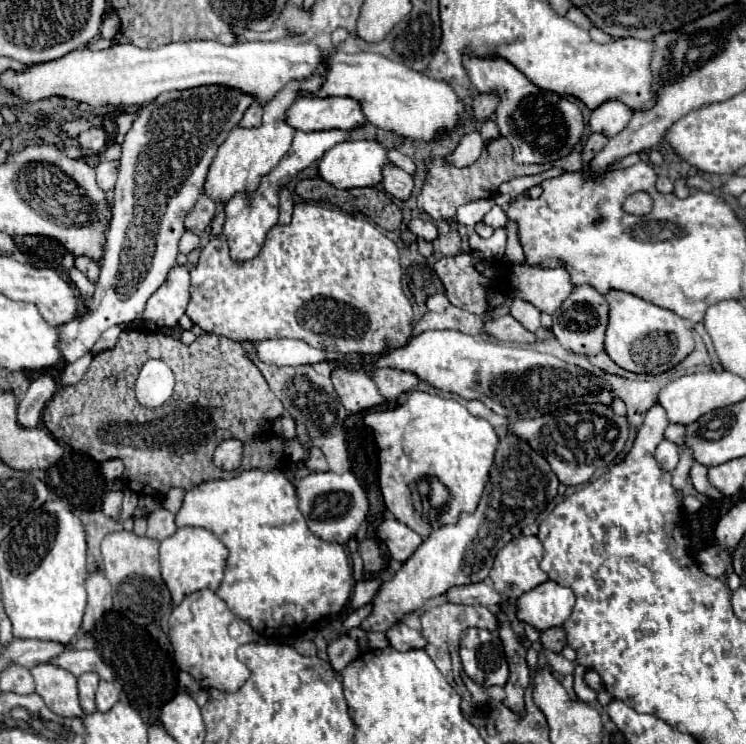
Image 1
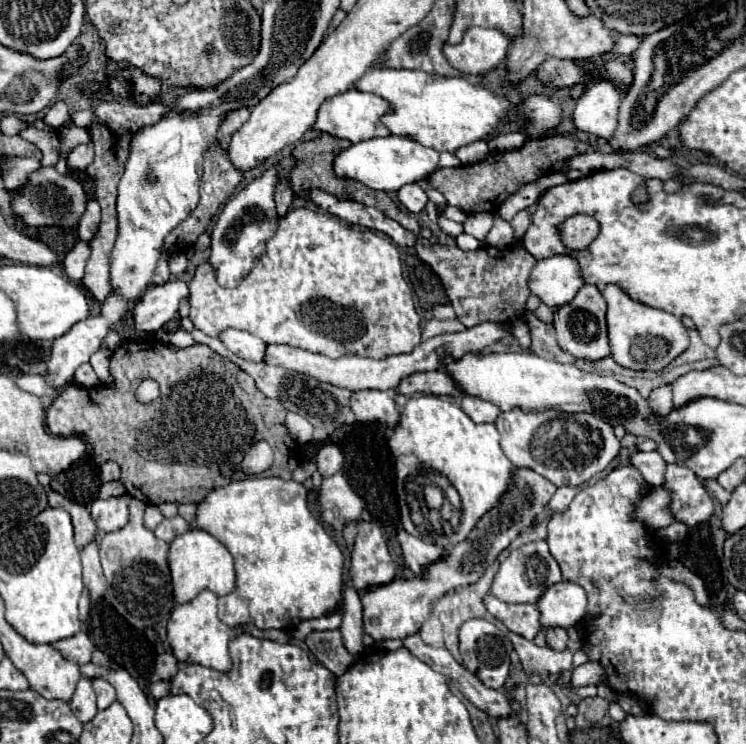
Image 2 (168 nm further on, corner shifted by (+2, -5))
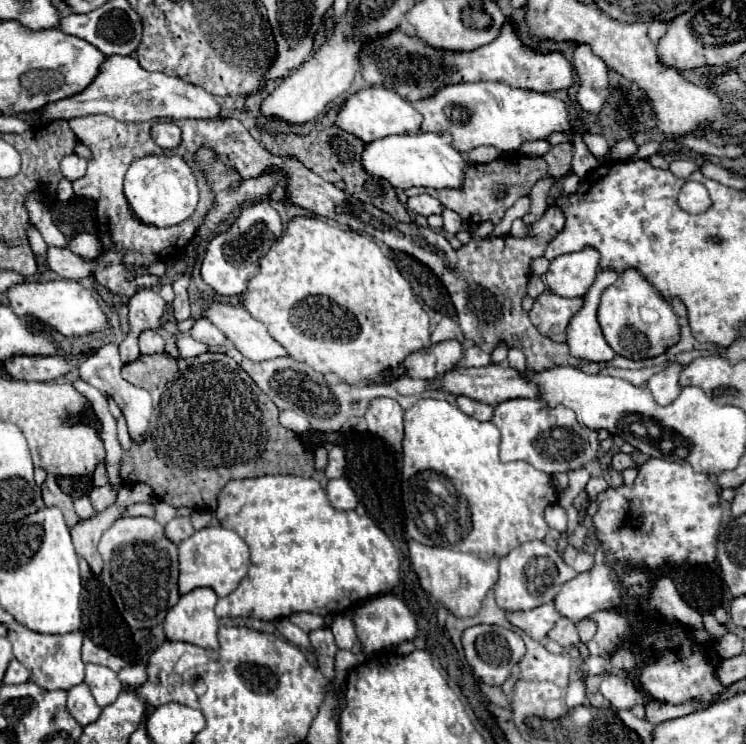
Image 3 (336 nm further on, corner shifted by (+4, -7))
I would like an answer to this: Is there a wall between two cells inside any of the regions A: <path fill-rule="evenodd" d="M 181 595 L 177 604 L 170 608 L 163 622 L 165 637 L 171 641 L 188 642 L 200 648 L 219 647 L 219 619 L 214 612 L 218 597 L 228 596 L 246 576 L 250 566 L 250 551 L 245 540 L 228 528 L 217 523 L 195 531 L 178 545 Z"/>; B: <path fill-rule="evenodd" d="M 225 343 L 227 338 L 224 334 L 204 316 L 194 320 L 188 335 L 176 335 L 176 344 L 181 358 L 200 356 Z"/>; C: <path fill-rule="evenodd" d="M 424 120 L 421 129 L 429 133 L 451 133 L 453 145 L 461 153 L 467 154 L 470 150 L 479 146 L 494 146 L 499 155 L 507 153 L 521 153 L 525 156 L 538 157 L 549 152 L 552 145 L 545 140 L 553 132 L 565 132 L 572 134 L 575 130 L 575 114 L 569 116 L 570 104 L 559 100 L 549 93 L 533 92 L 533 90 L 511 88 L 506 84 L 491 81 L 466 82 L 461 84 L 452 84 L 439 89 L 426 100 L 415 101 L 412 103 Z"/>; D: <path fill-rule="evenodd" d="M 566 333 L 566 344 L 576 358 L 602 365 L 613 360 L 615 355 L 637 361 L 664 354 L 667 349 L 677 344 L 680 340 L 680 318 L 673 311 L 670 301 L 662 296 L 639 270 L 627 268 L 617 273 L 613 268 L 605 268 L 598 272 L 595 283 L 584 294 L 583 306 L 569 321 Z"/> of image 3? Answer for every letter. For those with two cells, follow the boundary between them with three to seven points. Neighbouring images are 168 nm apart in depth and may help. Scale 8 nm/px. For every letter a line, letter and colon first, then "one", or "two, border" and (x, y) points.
A: two, border (181, 595), (195, 587), (205, 586), (210, 587), (218, 596)
B: two, border (187, 335), (202, 341), (210, 349)
C: two, border (544, 140), (534, 139), (526, 141), (517, 151)
D: two, border (619, 273), (600, 294), (596, 310), (602, 335), (616, 354)

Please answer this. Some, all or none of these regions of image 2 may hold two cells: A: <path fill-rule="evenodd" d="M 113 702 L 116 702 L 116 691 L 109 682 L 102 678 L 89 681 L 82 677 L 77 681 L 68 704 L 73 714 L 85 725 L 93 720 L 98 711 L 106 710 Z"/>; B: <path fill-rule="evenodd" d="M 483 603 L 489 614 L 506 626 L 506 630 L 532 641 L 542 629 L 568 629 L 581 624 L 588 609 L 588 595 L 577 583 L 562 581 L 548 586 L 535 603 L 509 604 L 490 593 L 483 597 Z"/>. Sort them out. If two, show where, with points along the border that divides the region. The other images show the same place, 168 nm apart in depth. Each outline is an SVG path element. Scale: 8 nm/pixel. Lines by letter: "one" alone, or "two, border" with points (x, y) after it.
A: two, border (92, 681), (95, 704), (98, 710)
B: two, border (533, 604), (538, 611), (539, 622), (542, 628)

